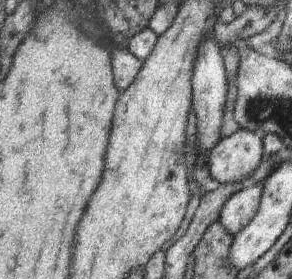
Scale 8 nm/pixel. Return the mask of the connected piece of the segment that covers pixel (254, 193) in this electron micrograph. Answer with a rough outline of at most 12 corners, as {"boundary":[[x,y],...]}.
{"boundary":[[256,183],[225,201],[217,220],[234,236],[254,218]]}

